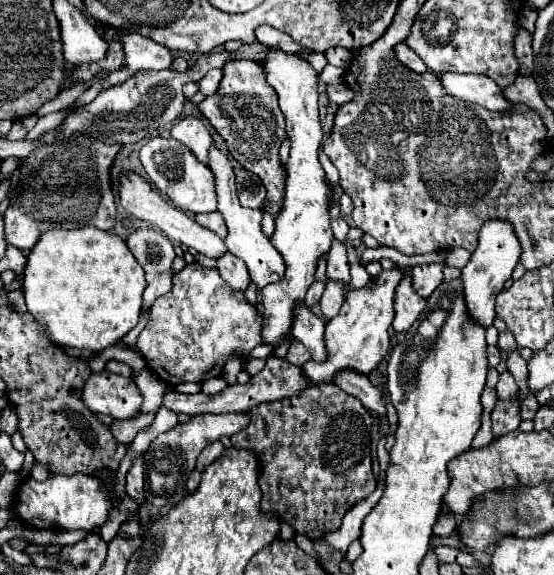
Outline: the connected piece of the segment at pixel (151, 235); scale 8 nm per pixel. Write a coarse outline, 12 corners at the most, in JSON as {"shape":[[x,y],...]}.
{"shape":[[160,231],[128,235],[132,255],[147,282],[143,310],[172,289],[170,265],[176,257]]}

